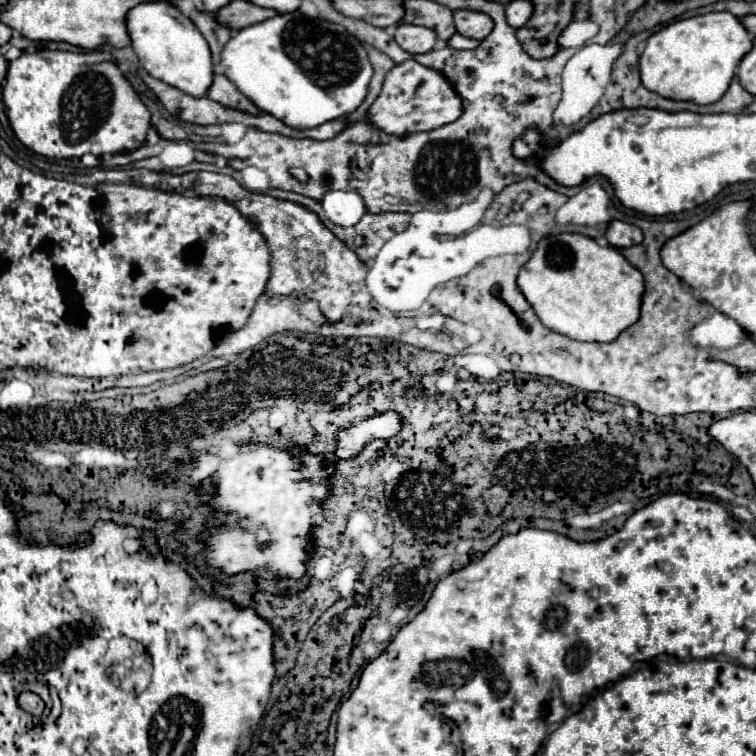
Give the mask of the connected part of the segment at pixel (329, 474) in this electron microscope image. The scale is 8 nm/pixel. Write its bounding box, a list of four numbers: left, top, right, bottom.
[175,410,403,578]

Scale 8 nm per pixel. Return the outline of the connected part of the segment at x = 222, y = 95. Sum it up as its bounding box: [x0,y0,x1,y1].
[209,74,261,116]

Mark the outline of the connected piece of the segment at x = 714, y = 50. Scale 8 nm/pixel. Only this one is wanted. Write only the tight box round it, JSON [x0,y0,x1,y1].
[639,12,751,104]

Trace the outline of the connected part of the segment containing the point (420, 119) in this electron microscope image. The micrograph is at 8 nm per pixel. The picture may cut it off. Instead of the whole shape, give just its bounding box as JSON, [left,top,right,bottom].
[371,60,463,136]

